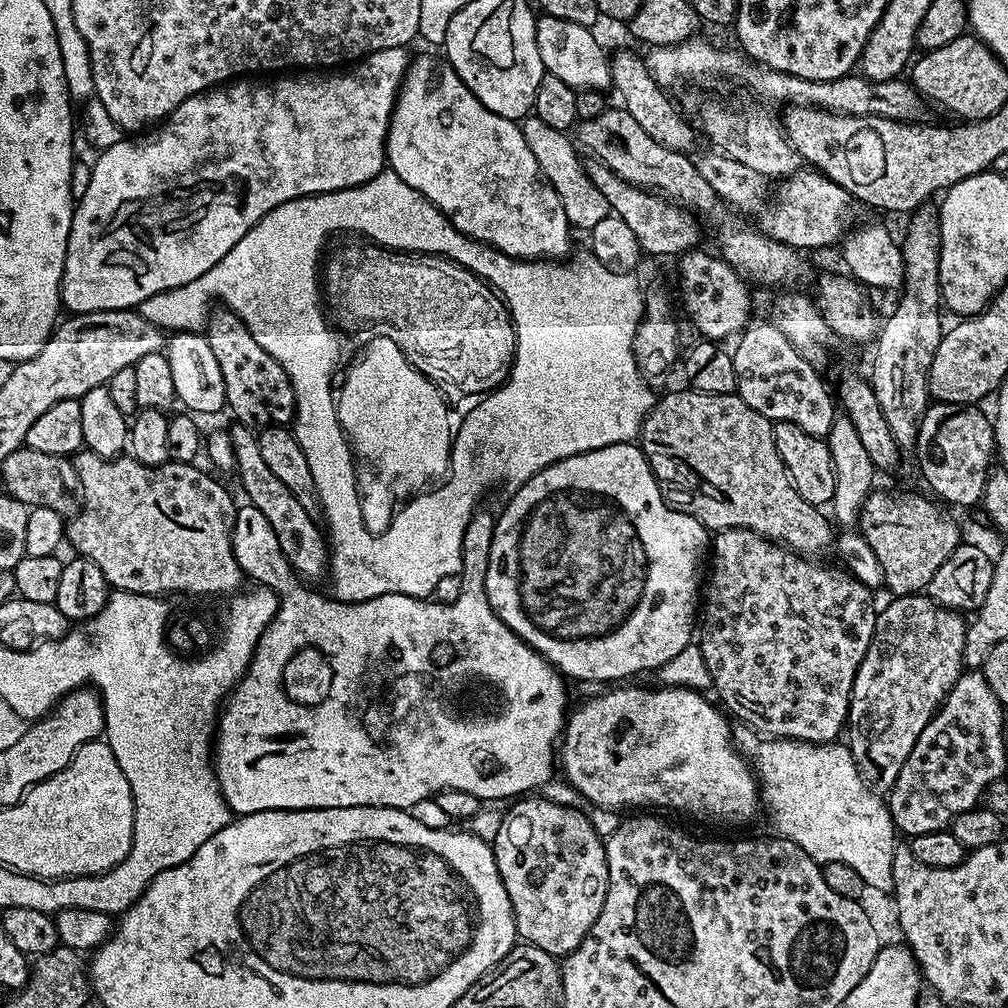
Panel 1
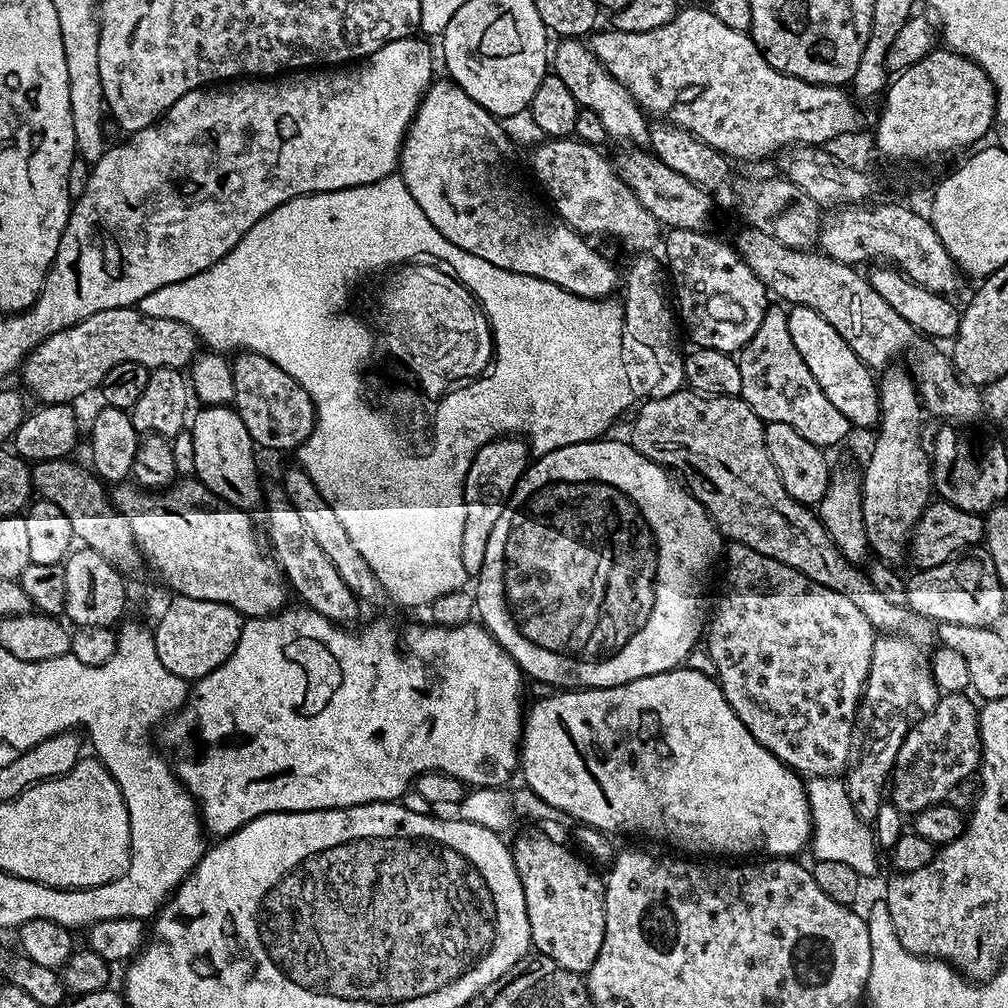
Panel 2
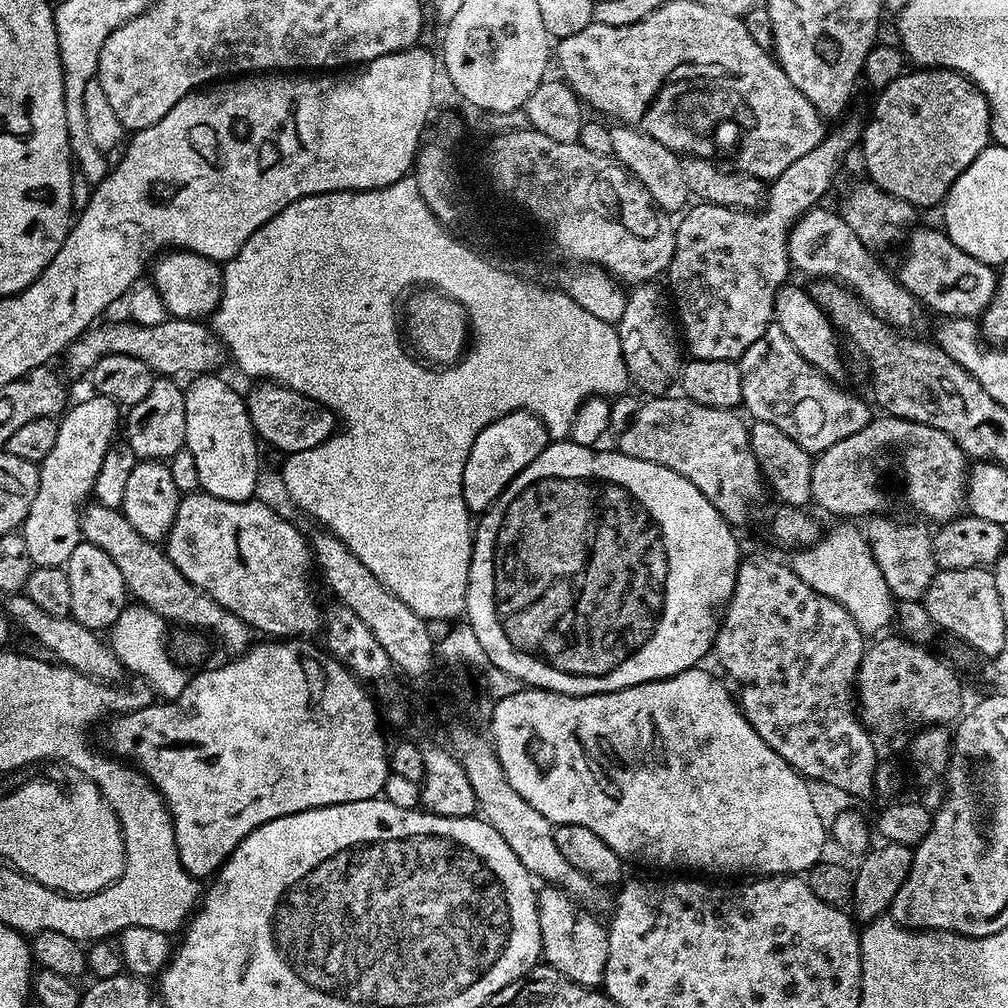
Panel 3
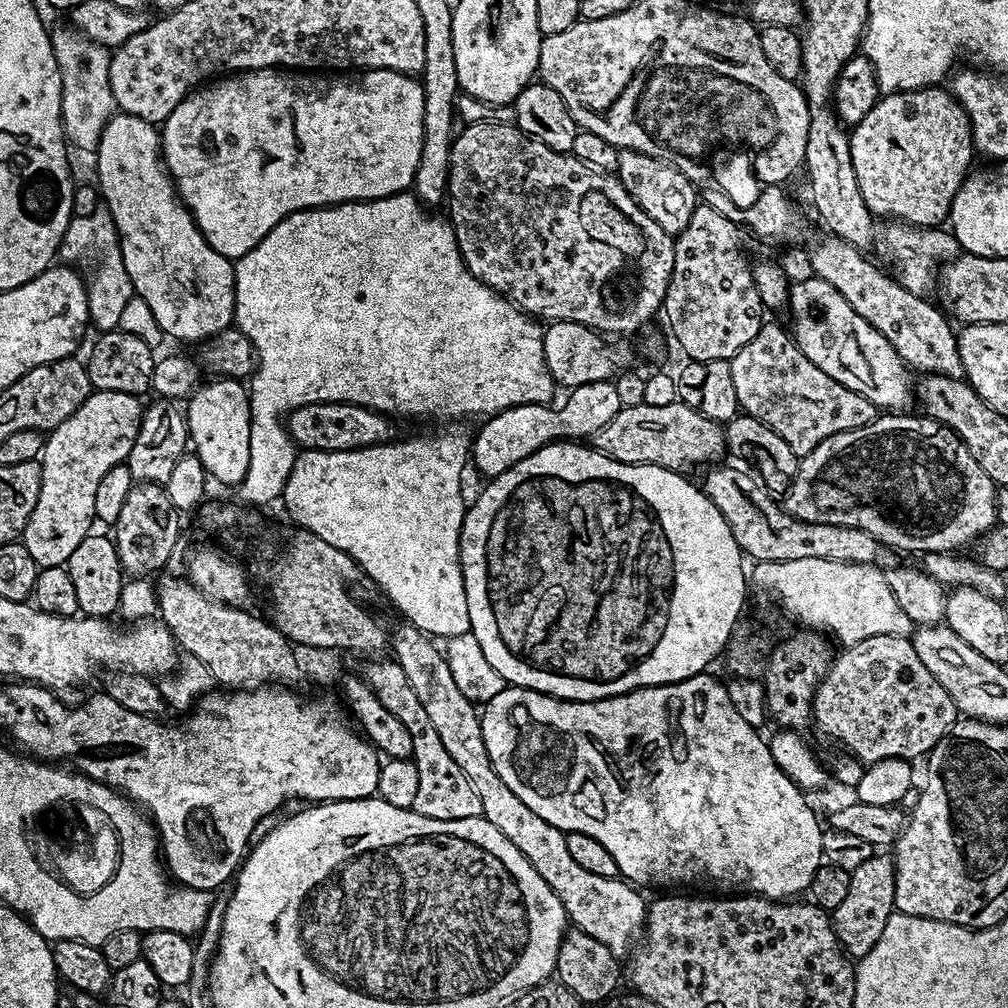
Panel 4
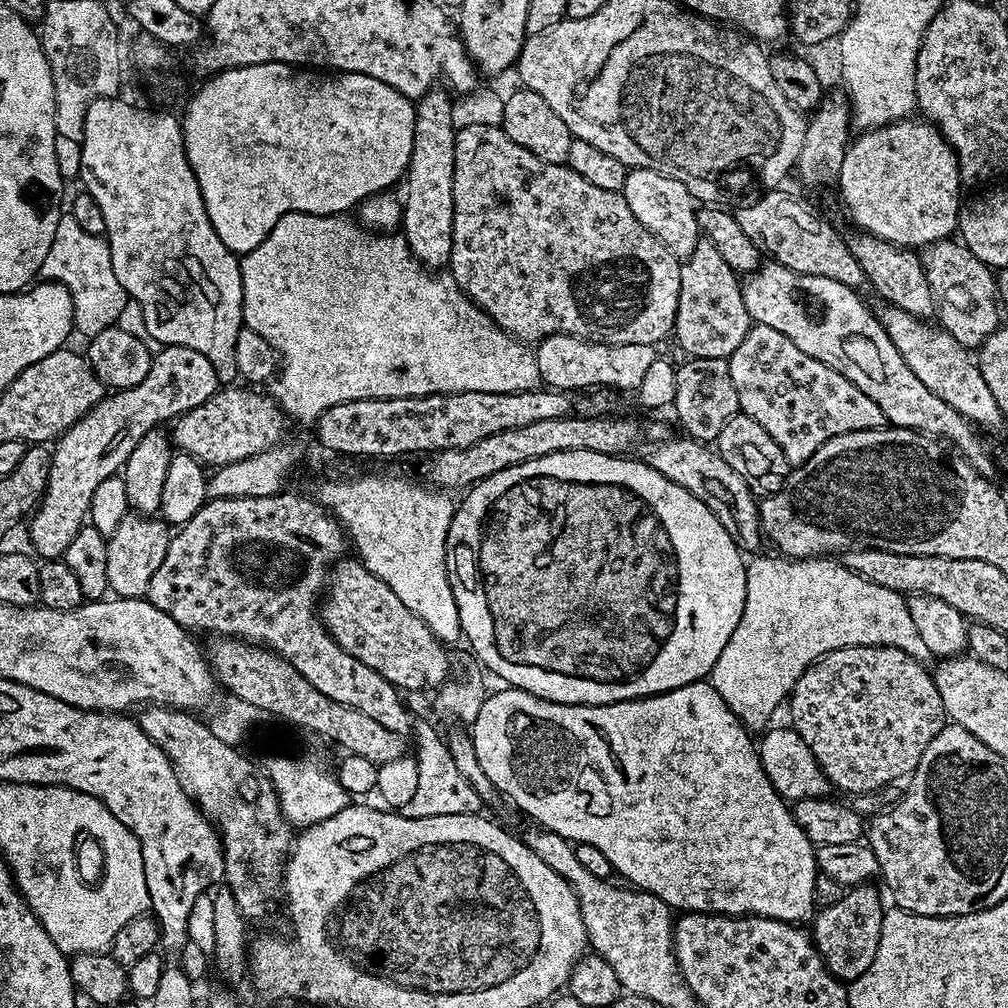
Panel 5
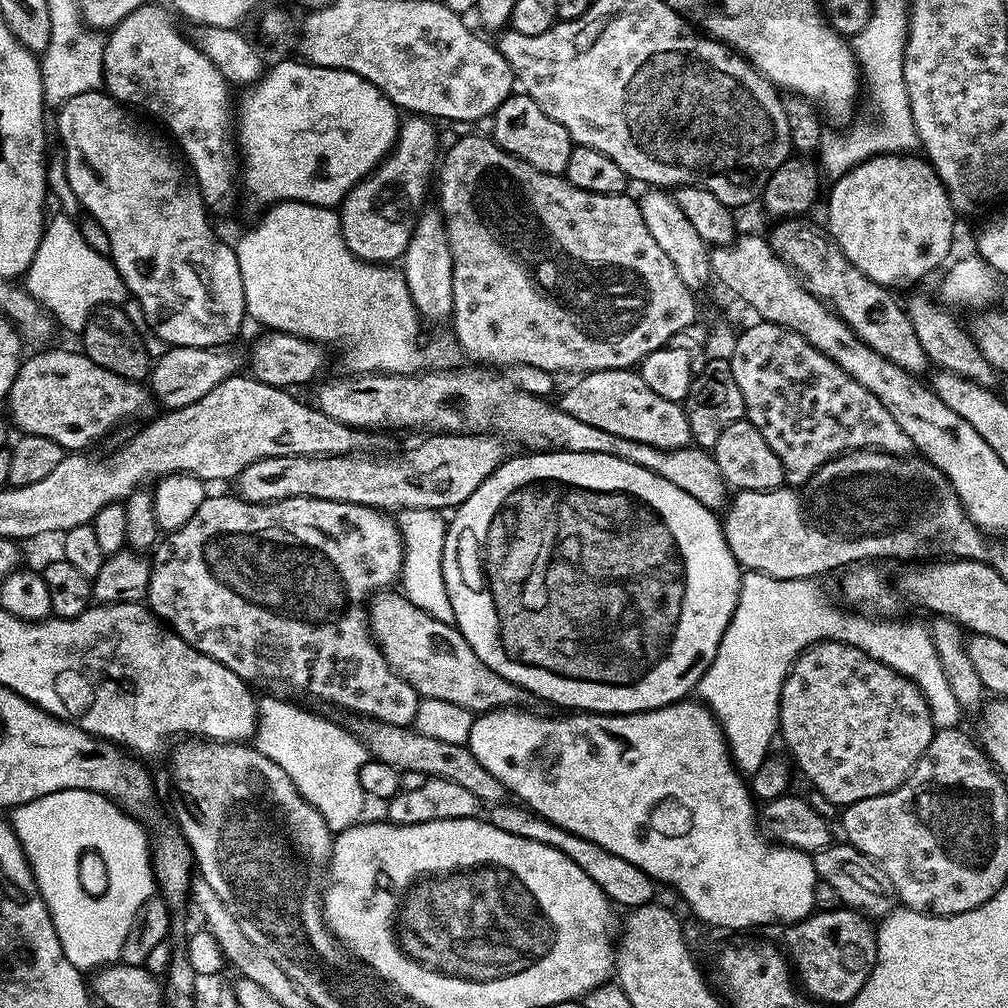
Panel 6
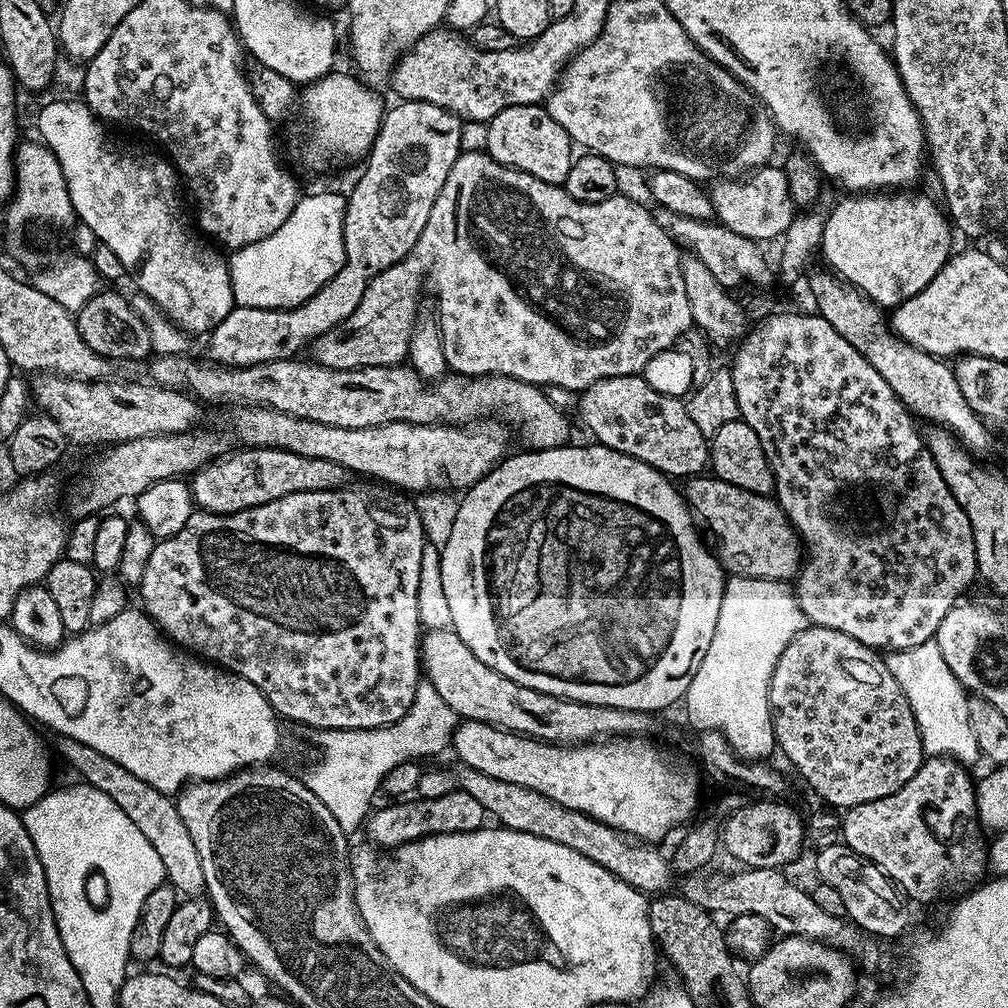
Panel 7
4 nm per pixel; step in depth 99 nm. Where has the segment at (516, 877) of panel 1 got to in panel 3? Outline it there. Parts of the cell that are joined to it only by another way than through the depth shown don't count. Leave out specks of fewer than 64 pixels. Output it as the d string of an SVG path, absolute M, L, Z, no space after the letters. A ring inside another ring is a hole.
M544 886L539 889L536 905L540 915L540 946L543 959L566 978L578 982L587 988L599 989L604 983L604 967L608 953L608 930L603 923L599 924L591 916L587 907L581 906L568 893L555 886Z

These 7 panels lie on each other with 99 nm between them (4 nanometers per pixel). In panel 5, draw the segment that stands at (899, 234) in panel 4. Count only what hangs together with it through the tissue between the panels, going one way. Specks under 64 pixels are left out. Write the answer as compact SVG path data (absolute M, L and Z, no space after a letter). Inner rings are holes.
M949 238L925 244L919 253L920 261L930 282L932 296L939 308L939 327L949 332L969 350L979 349L984 339L1001 327L1001 305L996 290L997 273L977 258L959 239Z

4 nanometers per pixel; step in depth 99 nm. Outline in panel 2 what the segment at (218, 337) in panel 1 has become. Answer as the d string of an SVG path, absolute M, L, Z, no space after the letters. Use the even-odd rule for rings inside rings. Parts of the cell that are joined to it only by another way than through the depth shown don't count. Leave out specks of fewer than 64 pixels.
M241 351L237 360L231 361L234 374L234 398L232 404L246 426L253 445L257 449L273 448L276 452L299 449L316 425L316 407L302 390L302 386L286 370L282 370L270 358L257 352Z

